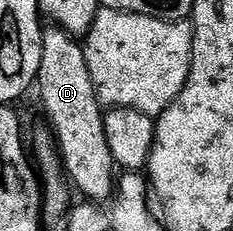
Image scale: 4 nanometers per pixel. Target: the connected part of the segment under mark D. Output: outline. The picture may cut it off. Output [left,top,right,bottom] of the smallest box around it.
[38,25,117,203]

